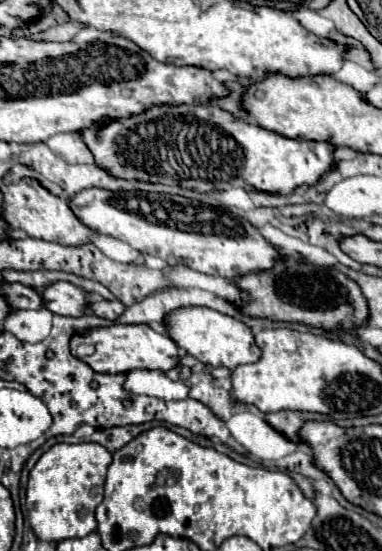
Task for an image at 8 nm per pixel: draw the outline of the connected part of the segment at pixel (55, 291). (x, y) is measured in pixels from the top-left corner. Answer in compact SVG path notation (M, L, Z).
M53 283L41 293L43 301L47 301L47 309L65 317L81 317L89 309L89 299L85 291L73 283Z

